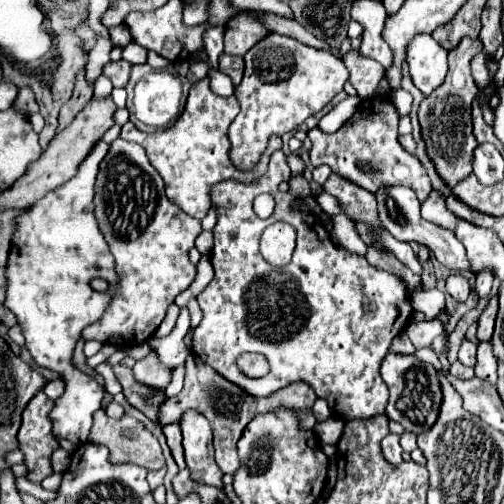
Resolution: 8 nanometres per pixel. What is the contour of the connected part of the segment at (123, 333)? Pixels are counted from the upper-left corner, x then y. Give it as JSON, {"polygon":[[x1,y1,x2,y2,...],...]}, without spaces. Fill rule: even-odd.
{"polygon":[[117,138,111,144,107,156,99,166,99,174,95,182,95,218,115,256,117,272,121,274,121,294,113,298,101,322,95,322,83,330,83,340,85,342,97,340,101,344,131,348,147,342,153,336,153,332,159,328,159,324,165,318,167,306,175,300,177,294,187,290,189,284,193,282,195,264,189,262,187,252,193,248,195,238,201,234,201,220,185,214,181,208,173,206,165,198,163,180,157,174,157,170,149,164,143,146,135,142,127,142,123,138]]}

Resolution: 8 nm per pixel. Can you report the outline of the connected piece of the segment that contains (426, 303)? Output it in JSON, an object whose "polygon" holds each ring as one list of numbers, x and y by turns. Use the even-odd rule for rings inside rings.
{"polygon":[[438,289,426,290,415,293,410,297,410,302,415,311,425,314,425,319,431,320,446,308,446,300,443,292]]}

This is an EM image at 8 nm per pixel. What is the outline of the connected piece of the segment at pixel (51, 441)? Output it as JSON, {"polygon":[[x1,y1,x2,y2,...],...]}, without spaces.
{"polygon":[[35,394,33,400,23,410,23,422,17,434,19,450,25,456,27,466,27,478,31,482,41,482,43,478,53,474,51,468,51,454,59,448,57,440,51,432,49,422,49,410,53,408,53,402,43,394]]}

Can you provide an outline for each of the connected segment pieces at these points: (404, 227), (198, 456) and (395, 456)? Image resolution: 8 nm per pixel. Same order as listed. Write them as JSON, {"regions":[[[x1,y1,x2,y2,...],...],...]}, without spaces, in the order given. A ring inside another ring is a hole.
{"regions":[[[383,186,381,190,375,192,375,198,377,198,377,204,379,204,381,224,397,240,401,240,401,242,417,242,417,244,427,246,445,268,461,268,461,270,469,270,471,268,469,260,467,260,467,254,465,254,465,248,455,238,455,234,451,230,447,230,447,228,441,228,441,226,431,224,425,218,421,218,419,200,417,200,417,196,413,194,411,188,407,188,407,186],[399,198,401,198,401,204,399,204]],[[187,410,181,416,181,432,183,432,183,448,185,462,191,470,191,478,195,482,223,488,223,472,219,470,213,448,211,448,211,426,209,422,197,414,195,410]],[[397,434,385,436,383,442,381,442,381,450,383,450,383,456,385,456,387,462,391,462,391,464,395,464,395,466,403,462,403,458,401,458,403,450,401,450,401,446,399,446,399,436,397,436]]]}

